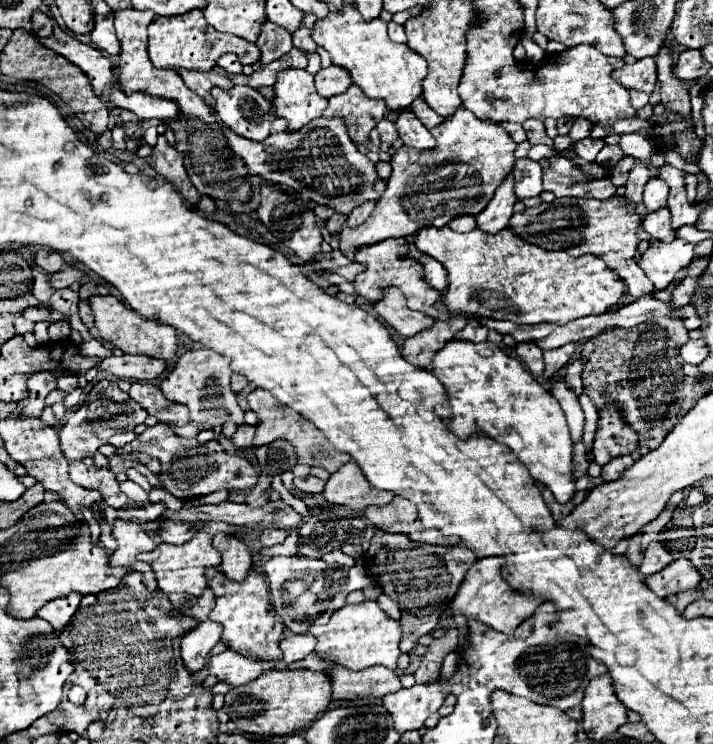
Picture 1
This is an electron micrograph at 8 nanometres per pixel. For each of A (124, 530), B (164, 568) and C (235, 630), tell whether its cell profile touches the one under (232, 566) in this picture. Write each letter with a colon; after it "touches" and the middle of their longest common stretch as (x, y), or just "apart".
A: apart
B: touches (217, 550)
C: touches (233, 579)

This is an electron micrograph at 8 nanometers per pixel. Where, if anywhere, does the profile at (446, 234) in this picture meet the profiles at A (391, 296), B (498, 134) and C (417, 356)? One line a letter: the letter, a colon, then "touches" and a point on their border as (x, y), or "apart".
A: apart
B: touches (423, 227)
C: touches (461, 312)

